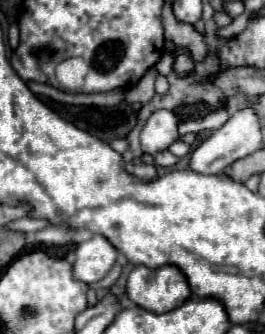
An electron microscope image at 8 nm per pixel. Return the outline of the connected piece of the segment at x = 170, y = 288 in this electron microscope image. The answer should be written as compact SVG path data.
M136 266L128 276L126 294L136 306L154 314L166 314L168 310L180 308L190 298L190 288L184 274L176 266L162 266L156 270L146 268L146 266Z

